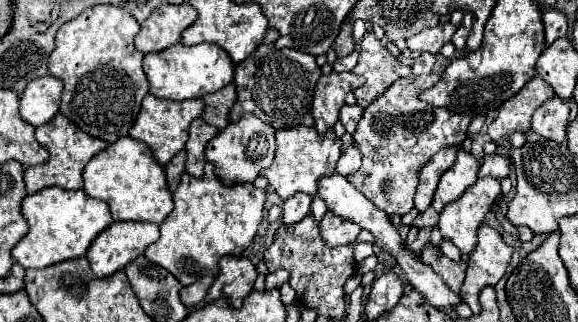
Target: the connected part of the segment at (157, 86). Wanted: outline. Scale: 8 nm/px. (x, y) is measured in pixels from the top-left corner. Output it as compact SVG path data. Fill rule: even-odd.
M177 43L165 51L145 55L143 63L145 75L149 79L149 91L157 97L185 101L185 99L201 99L209 93L219 91L221 87L233 83L233 61L225 49L217 45L195 45L187 47Z

